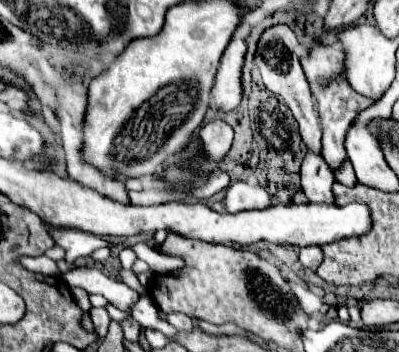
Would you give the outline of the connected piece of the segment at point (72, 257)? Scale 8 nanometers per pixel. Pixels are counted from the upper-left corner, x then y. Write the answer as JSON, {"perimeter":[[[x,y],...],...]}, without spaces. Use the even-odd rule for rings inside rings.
{"perimeter":[[[49,226],[49,232],[56,240],[56,244],[66,250],[66,262],[68,263],[73,263],[79,257],[88,257],[98,248],[114,246],[112,242],[108,242],[96,234],[88,234],[82,230],[56,229]]]}

